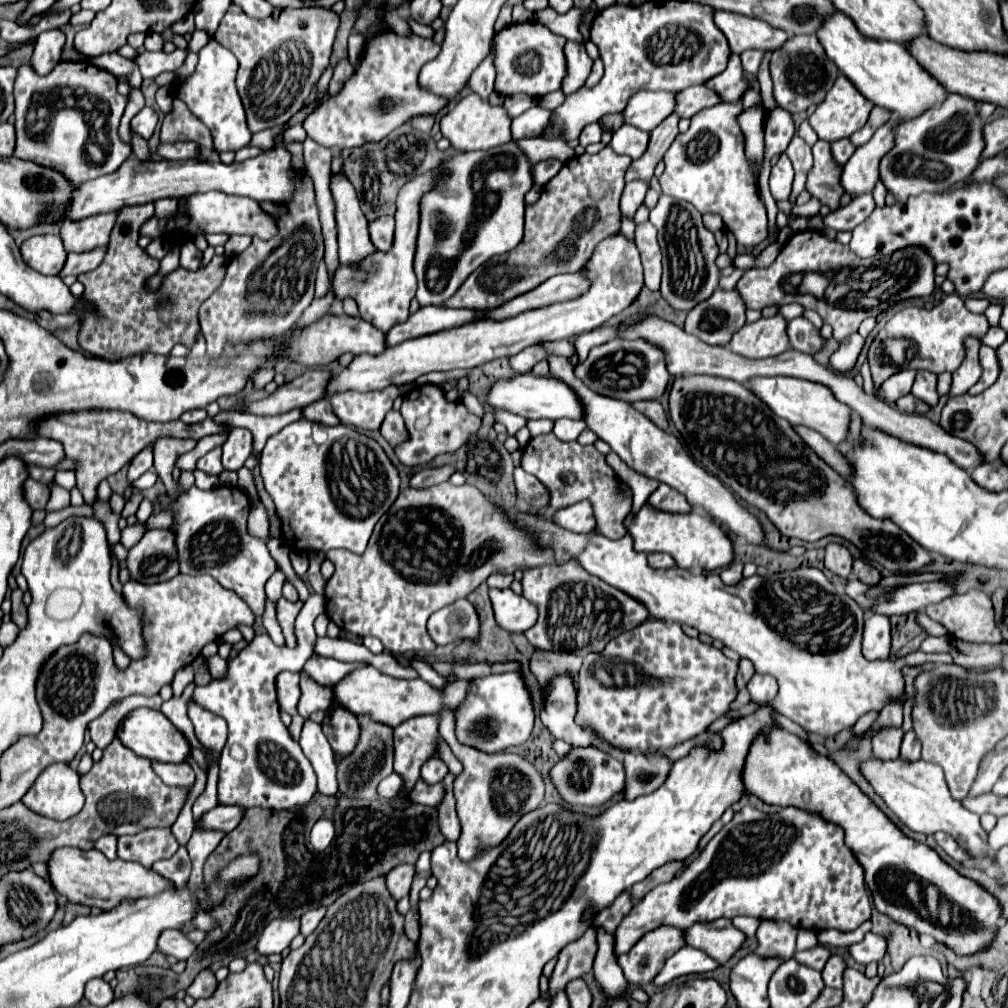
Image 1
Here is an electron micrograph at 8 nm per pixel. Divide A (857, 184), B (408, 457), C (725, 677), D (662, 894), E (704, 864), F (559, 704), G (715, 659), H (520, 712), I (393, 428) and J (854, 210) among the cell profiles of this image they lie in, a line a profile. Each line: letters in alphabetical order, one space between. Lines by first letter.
A
B
C G
D E
F
H
I
J

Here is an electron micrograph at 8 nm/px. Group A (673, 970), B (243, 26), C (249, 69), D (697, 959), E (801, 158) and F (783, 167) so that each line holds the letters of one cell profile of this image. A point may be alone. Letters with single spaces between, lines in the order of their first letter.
A D
B C
E
F

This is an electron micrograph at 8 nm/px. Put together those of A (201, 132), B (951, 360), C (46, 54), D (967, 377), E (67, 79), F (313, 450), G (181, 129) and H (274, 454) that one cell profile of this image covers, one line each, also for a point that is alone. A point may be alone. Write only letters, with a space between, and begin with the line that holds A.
A G
B
C
D
E
F H

